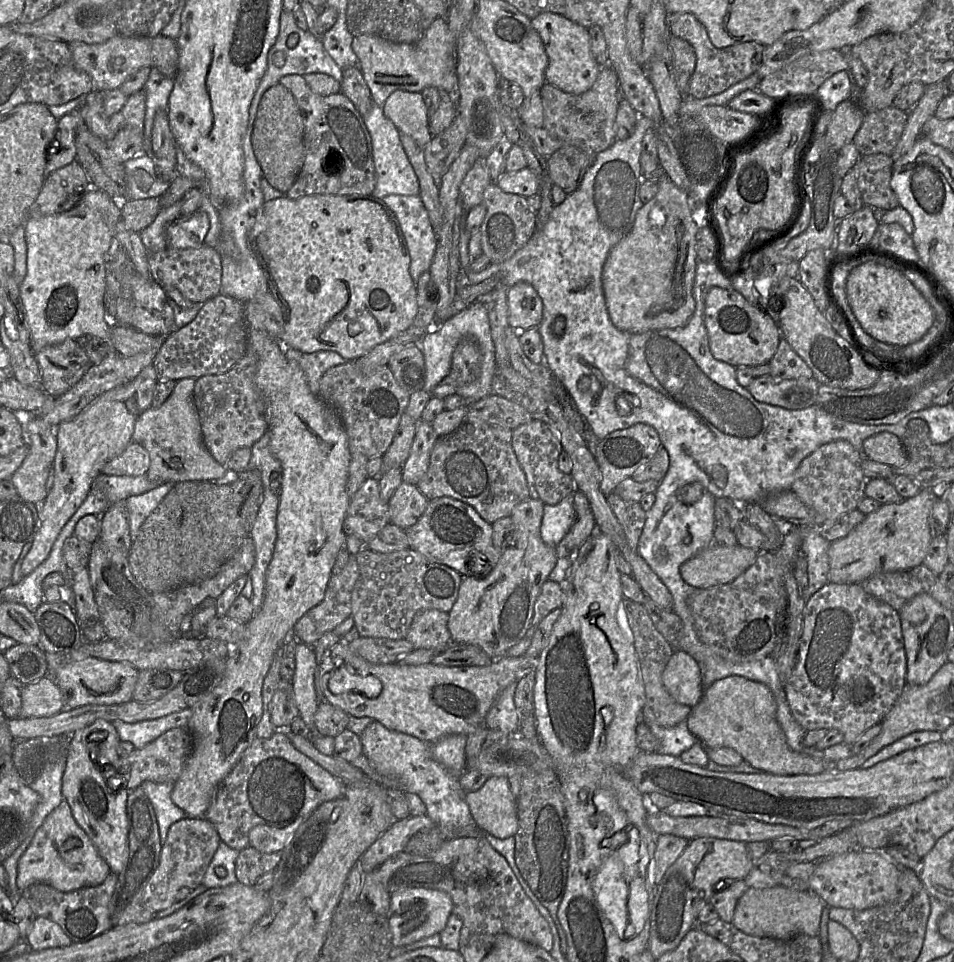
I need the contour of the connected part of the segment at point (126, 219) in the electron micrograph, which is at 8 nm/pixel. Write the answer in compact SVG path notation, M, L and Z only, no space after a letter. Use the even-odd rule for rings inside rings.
M160 197L123 199L121 203L121 220L125 228L135 232L140 232L149 226L162 208Z

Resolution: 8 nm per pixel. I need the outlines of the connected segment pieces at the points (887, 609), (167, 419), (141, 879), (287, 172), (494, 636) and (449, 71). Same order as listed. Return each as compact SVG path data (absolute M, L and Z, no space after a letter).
M828 582L806 601L799 639L798 659L790 677L784 684L784 691L793 717L806 732L817 729L836 729L843 734L843 742L852 746L866 730L877 723L881 723L884 716L891 710L906 684L906 672L907 659L899 613L890 605L866 593L861 584L834 584Z
M191 377L178 380L173 392L161 406L145 410L135 422L132 441L141 444L148 451L150 466L146 475L157 485L183 481L213 481L226 473L226 466L213 458L203 442L200 419L193 401L195 382L196 379Z
M137 787L129 792L126 804L128 819L129 856L117 882L109 903L112 927L127 924L144 924L155 918L156 913L147 910L142 902L143 892L160 862L162 843L153 805L145 792Z
M283 85L269 88L261 97L251 136L252 148L259 162L263 178L286 193L297 179L304 164L304 123L293 94Z
M529 497L519 503L510 517L514 523L514 531L510 534L515 545L506 547L496 565L486 576L462 576L457 599L448 612L447 627L451 642L475 645L481 648L492 660L504 657L508 650L516 645L531 627L534 615L534 604L541 592L542 585L554 569L558 556L556 549L548 546L541 538L541 522L545 504L536 498Z
M436 18L415 43L393 43L383 38L363 34L352 41L359 68L369 87L373 104L383 106L394 91L420 92L435 87L455 94L458 89L457 40L447 26L446 18Z

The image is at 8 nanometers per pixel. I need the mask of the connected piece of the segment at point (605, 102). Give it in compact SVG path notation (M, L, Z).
M609 65L601 67L592 87L579 95L570 94L545 83L540 89L543 106L543 127L563 145L582 149L591 159L609 148L616 140L615 119L620 101L618 77Z

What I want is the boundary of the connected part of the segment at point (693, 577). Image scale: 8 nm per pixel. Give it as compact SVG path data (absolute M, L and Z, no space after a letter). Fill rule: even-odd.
M711 544L680 567L683 580L695 588L711 588L735 580L752 564L759 552L736 545Z

